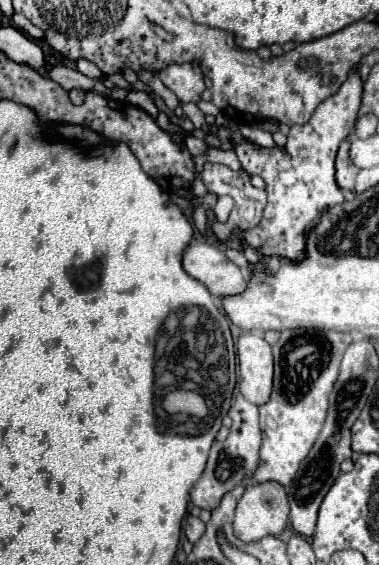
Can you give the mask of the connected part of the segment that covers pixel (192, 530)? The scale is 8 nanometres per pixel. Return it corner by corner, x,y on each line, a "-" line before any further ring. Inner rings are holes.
188,517
184,533
186,533
186,537
188,537
190,543
196,543
196,541
204,535
204,529
206,529
206,527
204,527
204,523
202,523
198,517

